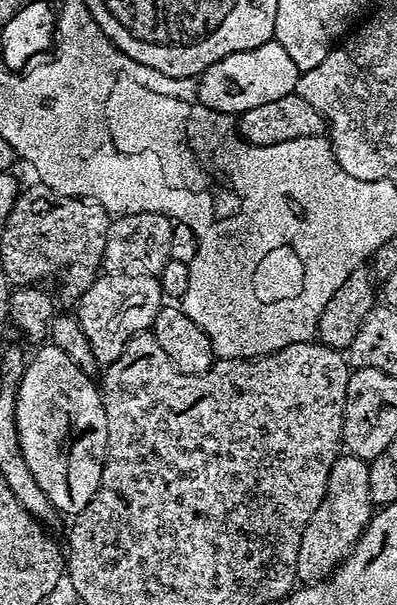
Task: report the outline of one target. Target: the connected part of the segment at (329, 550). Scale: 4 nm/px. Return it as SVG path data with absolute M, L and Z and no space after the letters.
M353 454L339 455L332 468L326 496L316 514L312 514L302 535L298 555L299 581L308 585L316 583L317 580L325 580L339 564L343 564L365 534L375 512L376 505L370 489L369 463Z

